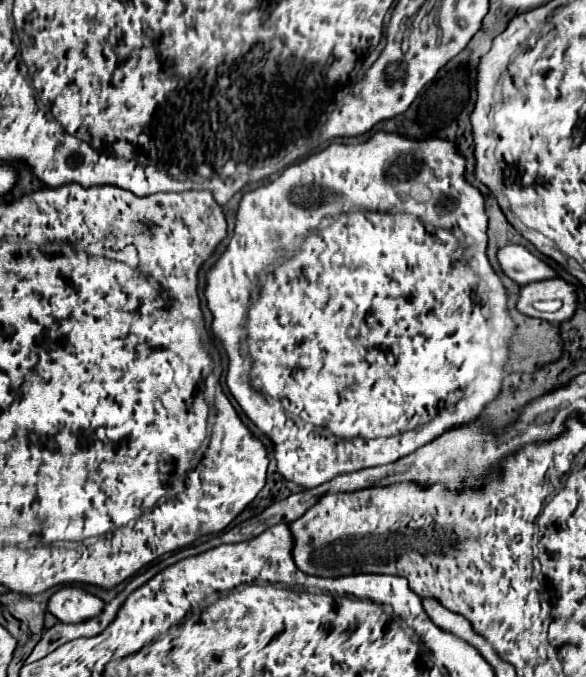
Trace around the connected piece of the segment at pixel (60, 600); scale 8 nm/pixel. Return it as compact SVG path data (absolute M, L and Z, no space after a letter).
M76 585L58 589L48 603L48 611L54 613L62 623L86 621L102 613L102 609L104 609L104 601L100 597Z

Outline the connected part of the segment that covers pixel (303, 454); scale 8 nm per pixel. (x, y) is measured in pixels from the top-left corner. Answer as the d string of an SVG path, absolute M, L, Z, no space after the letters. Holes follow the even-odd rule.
M376 131L364 143L356 145L332 143L322 151L310 153L308 157L304 157L304 161L287 167L278 179L270 181L268 185L246 191L240 199L240 209L236 213L232 239L226 251L216 259L216 263L206 273L204 297L214 317L212 333L220 339L228 355L227 386L238 405L242 407L244 415L272 441L274 445L272 455L276 459L278 473L286 481L292 481L296 485L322 485L342 473L352 473L358 469L396 461L398 457L404 457L406 453L412 453L414 449L434 441L452 427L460 427L474 421L478 413L482 413L484 407L496 399L501 391L505 377L504 366L507 362L502 358L510 353L510 343L512 337L516 335L516 323L508 309L506 287L502 285L502 279L492 269L486 255L488 213L486 209L482 209L482 205L422 205L422 217L418 217L418 213L410 213L410 209L394 205L394 201L412 201L410 187L416 183L422 183L432 191L430 201L484 201L484 195L466 181L466 157L460 155L456 143L440 137L428 137L418 141L398 131ZM306 223L310 225L310 233L300 237L302 241L298 253L292 257L284 257L282 263L276 265L272 273L266 273L276 259L276 251L286 251L296 247L296 237L298 237L296 233L302 227L306 227ZM454 229L470 229L470 233L454 233Z

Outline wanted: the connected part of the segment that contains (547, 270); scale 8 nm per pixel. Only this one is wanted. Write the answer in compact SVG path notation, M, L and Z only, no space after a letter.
M506 245L506 249L498 251L498 259L500 259L502 271L520 285L528 285L528 283L558 277L554 267L550 267L540 257L532 255L522 245Z

